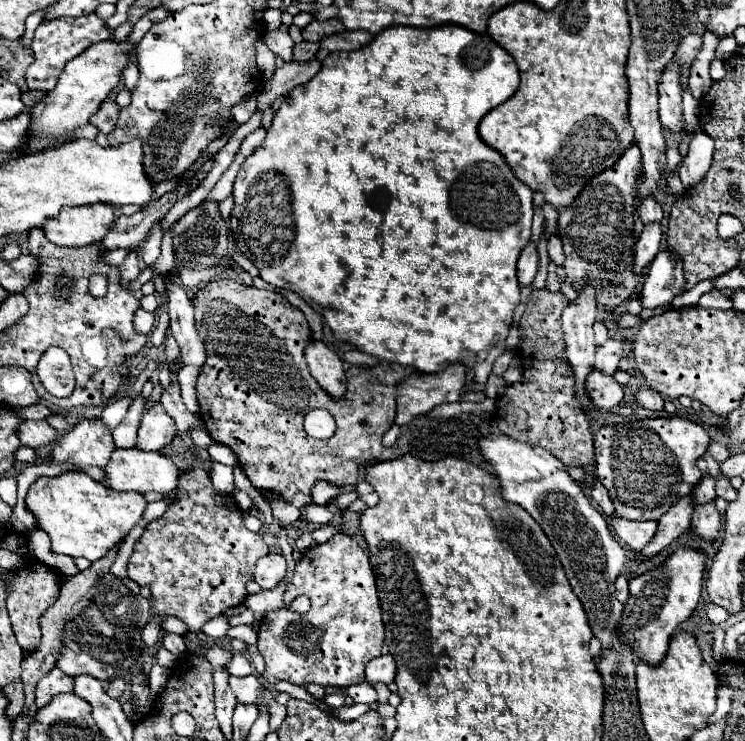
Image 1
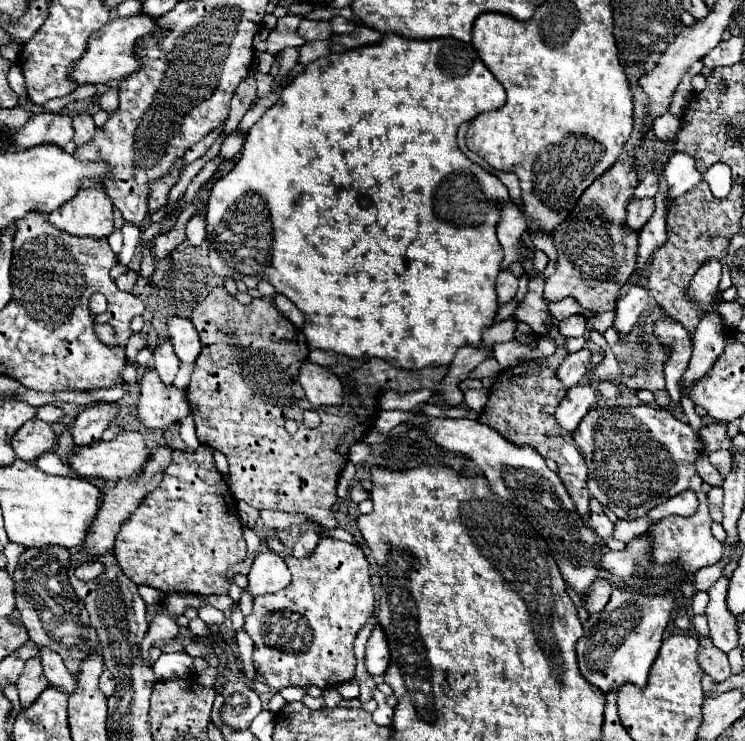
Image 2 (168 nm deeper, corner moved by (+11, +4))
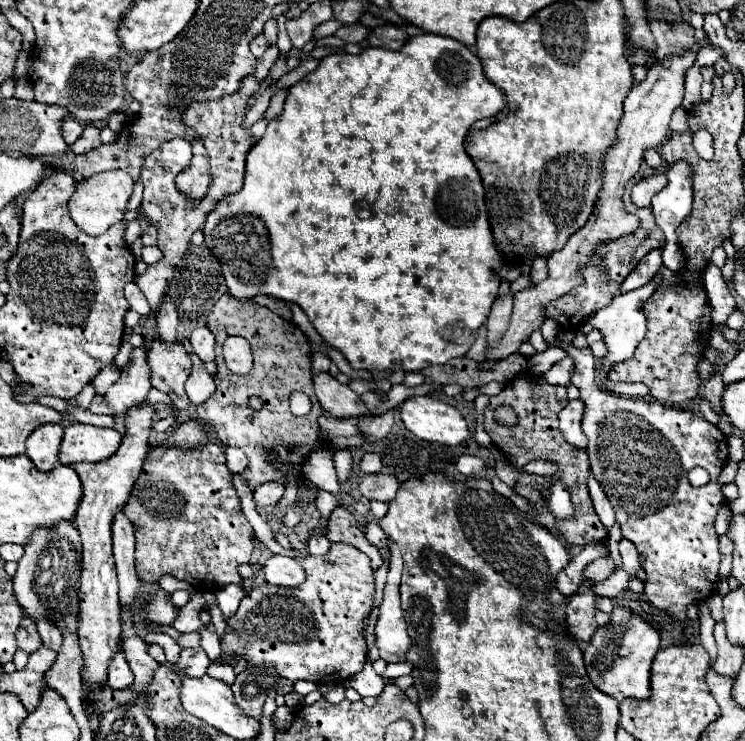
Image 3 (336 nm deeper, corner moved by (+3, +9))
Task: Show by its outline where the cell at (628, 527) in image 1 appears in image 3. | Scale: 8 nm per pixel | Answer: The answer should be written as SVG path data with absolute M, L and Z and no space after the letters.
M590 474L588 476L588 488L590 488L590 496L592 496L592 502L594 502L594 508L596 508L596 514L600 516L602 524L606 528L610 528L614 522L616 522L616 516L614 516L614 510L612 510L612 504L608 500L608 496L604 494L604 490L600 488L598 480Z

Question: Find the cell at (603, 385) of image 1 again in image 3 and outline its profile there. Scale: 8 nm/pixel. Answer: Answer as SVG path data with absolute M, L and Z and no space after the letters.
M570 400L562 412L558 414L560 420L560 430L564 434L564 438L576 446L576 448L586 448L588 440L580 428L582 424L582 414L584 414L584 402L582 400Z

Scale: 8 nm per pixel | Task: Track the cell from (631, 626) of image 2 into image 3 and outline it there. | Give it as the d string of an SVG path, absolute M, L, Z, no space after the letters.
M616 604L610 622L600 626L590 642L580 644L588 676L596 688L608 692L612 698L622 702L626 696L648 698L650 696L650 668L652 660L660 648L660 630L652 628L640 614L630 608Z

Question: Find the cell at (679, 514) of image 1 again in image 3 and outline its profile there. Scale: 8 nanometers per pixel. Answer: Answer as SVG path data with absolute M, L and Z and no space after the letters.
M604 556L604 558L598 558L592 564L588 564L588 568L584 570L584 578L600 582L600 580L606 580L612 572L616 572L614 558L612 556Z

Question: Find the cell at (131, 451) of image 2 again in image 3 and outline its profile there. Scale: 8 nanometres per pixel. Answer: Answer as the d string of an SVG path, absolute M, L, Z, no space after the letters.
M74 422L64 430L60 462L102 462L118 452L122 438L124 434L116 432L114 428L96 428Z

